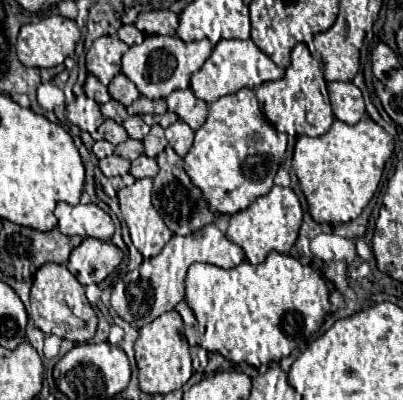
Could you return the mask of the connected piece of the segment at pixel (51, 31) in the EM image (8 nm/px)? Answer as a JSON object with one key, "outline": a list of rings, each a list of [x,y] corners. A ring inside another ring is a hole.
{"outline":[[[49,16],[35,24],[25,24],[17,40],[17,56],[25,66],[55,68],[73,54],[79,40],[75,20],[65,16]]]}

